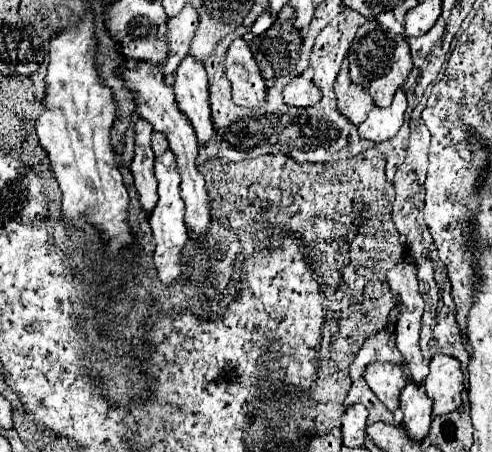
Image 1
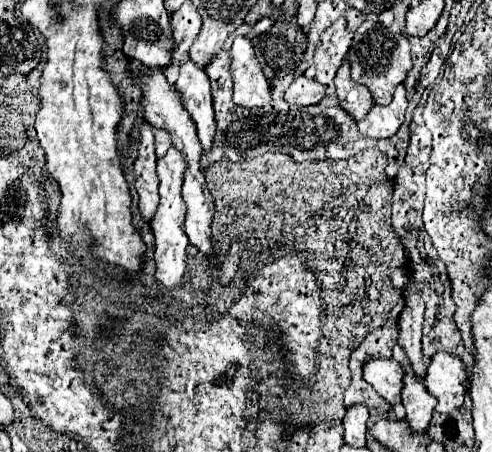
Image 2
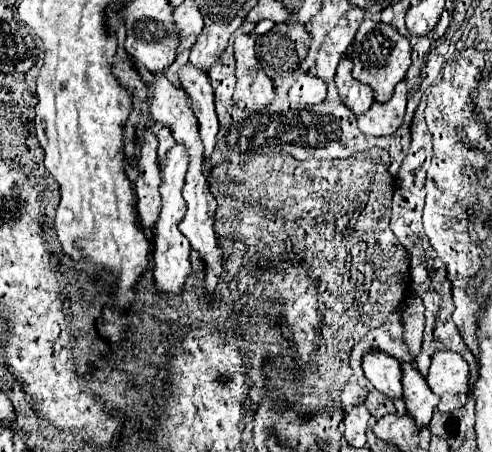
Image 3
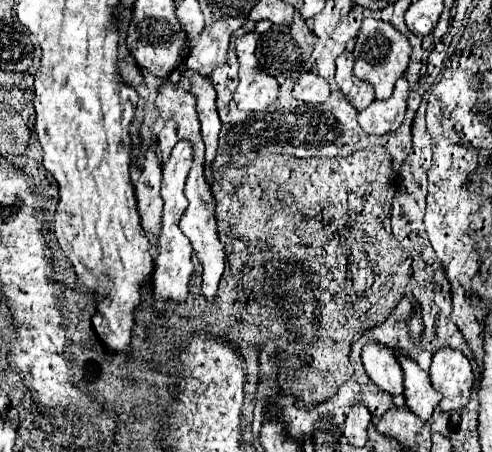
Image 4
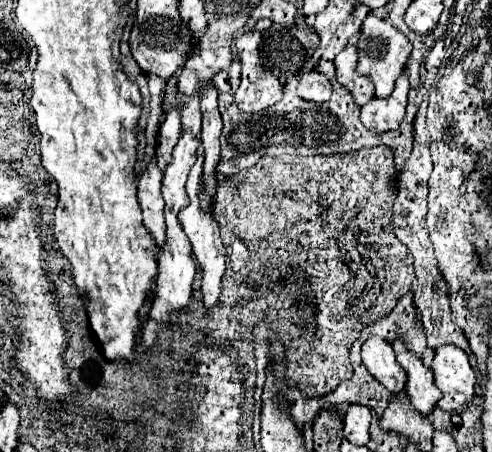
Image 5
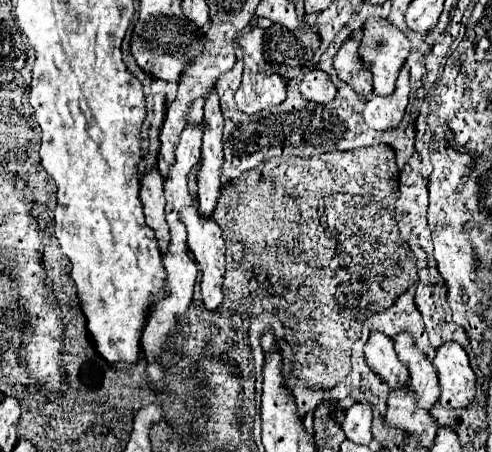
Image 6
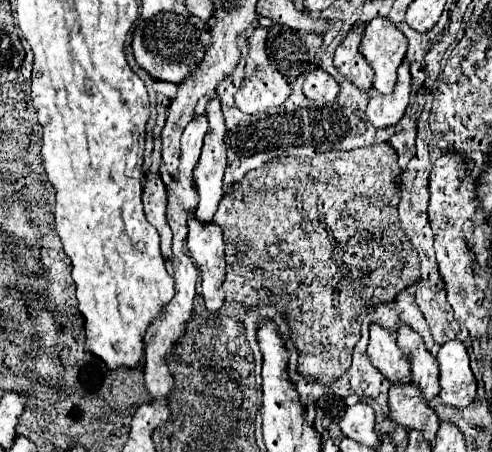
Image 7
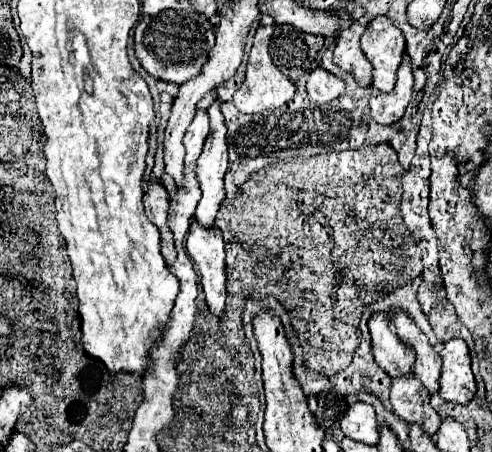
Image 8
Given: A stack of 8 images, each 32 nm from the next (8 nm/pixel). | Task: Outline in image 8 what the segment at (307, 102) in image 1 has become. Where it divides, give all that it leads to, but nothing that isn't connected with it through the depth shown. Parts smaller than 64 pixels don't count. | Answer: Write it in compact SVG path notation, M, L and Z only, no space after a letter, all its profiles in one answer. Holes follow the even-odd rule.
M316 68L306 80L306 92L312 102L326 104L340 96L340 92L344 92L344 82L338 80L334 74L326 72L324 68Z

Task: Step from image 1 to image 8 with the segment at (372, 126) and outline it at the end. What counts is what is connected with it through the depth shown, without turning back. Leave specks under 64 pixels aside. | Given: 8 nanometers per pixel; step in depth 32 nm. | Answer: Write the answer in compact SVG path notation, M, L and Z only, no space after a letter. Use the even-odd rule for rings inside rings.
M404 56L400 68L398 68L398 82L396 88L390 94L378 94L370 98L370 116L376 124L388 126L398 122L404 116L404 110L410 102L412 96L412 68L410 68L410 58Z

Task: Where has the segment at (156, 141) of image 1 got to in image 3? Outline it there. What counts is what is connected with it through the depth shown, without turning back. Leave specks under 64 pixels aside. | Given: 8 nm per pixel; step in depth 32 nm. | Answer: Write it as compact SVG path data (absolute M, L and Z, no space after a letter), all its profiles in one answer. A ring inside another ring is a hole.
M160 128L156 138L158 138L158 156L166 156L166 152L174 146L172 132L168 132L168 128Z

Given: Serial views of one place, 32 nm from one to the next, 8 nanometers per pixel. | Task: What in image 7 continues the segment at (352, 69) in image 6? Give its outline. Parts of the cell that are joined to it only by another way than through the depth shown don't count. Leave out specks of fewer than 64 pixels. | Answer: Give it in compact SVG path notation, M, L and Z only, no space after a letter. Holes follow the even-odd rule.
M364 26L348 30L342 44L336 48L334 66L358 90L370 92L372 90L372 68L370 68L370 64L366 64L364 56L360 56L360 52L358 52L362 30L364 30Z

